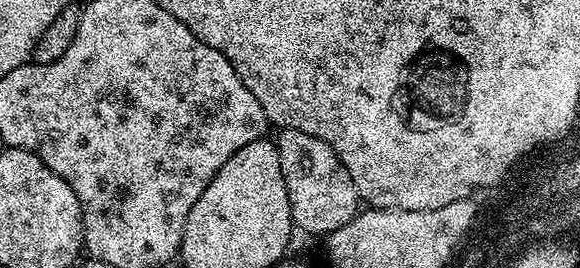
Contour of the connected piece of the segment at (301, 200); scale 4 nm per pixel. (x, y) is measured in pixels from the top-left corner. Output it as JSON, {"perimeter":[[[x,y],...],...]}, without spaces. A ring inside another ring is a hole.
{"perimeter":[[[282,128],[277,133],[280,168],[288,188],[288,204],[295,227],[306,234],[319,236],[344,228],[344,224],[360,213],[360,199],[356,184],[352,184],[352,176],[348,176],[348,168],[344,168],[340,156],[336,156],[328,143],[316,136],[308,136],[308,132]]]}

